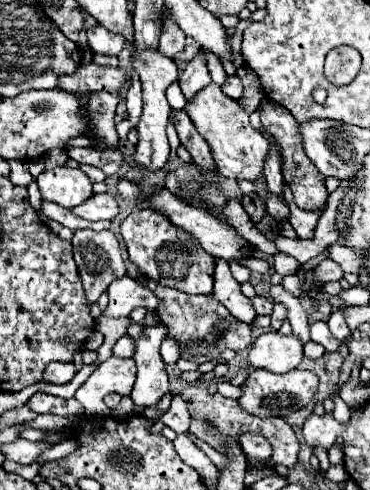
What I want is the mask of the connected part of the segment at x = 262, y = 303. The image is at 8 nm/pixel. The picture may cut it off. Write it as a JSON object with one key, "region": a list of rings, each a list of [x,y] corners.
{"region":[[[255,295],[251,299],[251,303],[253,303],[257,315],[271,315],[271,311],[273,311],[273,301],[267,299],[265,295]]]}

